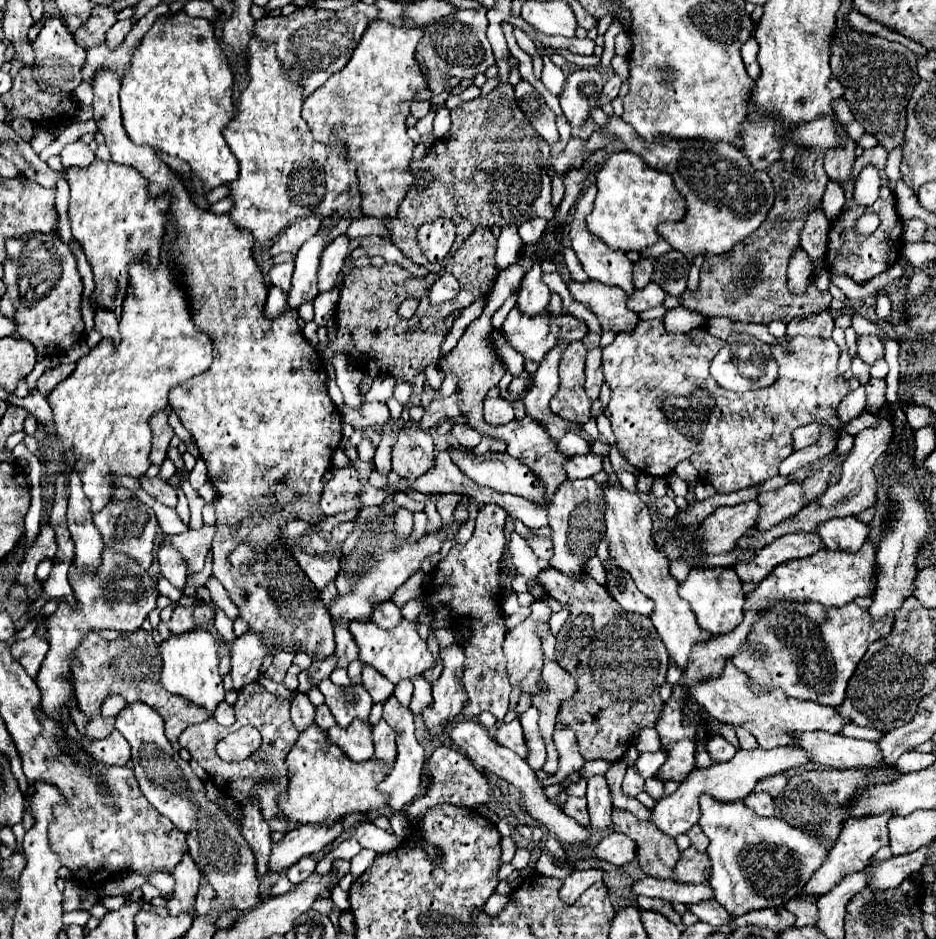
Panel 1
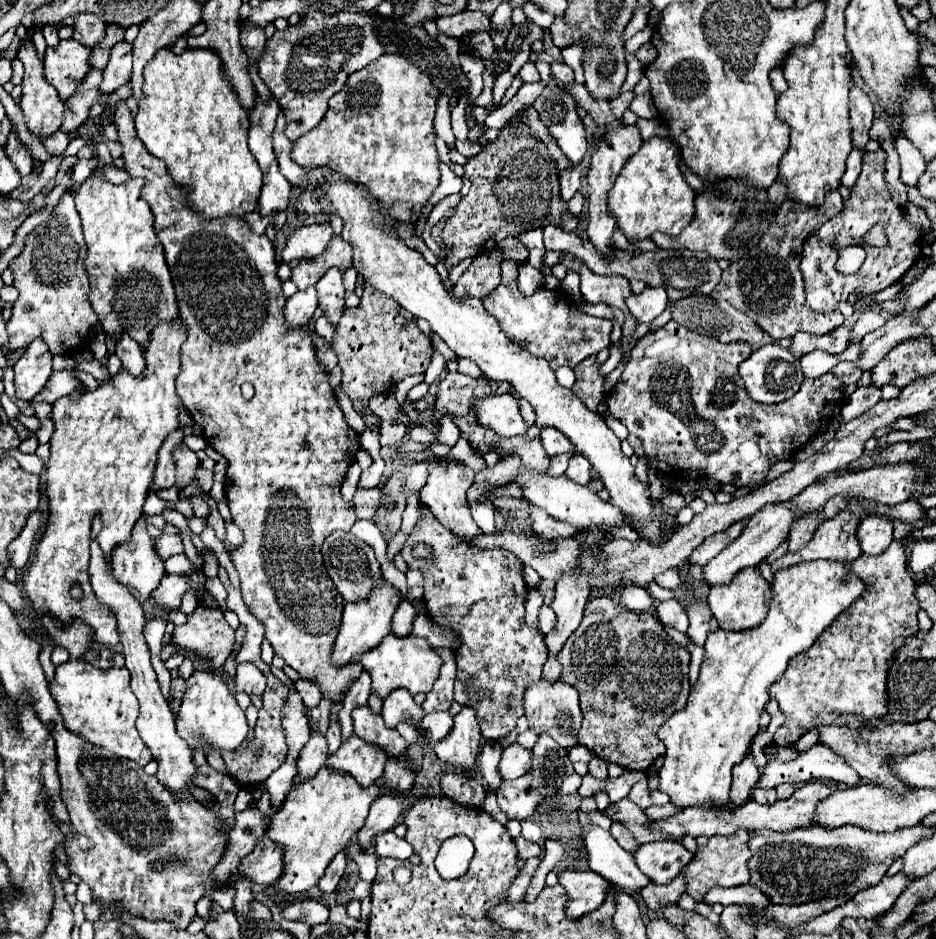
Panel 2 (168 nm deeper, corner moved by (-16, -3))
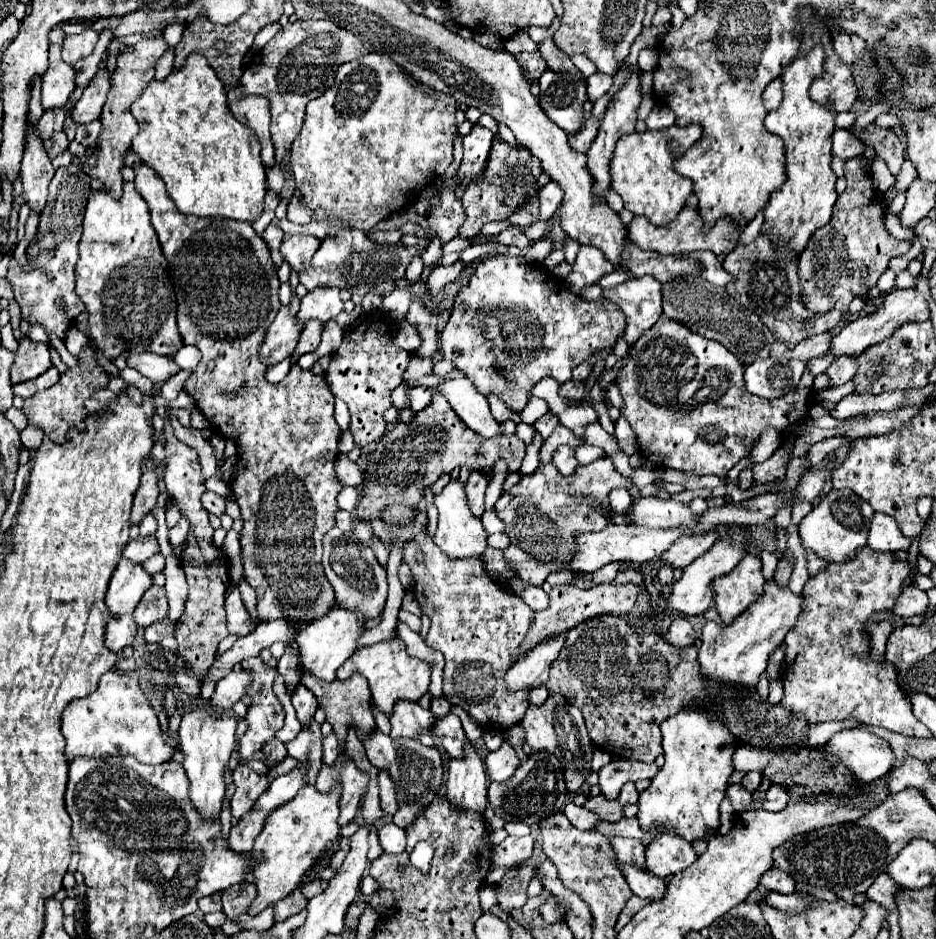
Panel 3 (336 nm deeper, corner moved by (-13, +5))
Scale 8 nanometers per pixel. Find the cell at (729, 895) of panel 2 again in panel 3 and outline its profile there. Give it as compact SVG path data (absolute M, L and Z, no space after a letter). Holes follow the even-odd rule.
M777 867L761 877L761 885L767 887L769 891L777 891L777 893L793 893L795 885L789 885L789 883L793 883L791 875L783 873L783 869L777 869Z

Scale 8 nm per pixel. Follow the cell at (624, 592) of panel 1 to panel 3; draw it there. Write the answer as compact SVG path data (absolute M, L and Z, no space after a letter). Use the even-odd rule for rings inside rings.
M675 617L667 633L667 643L677 649L683 649L683 647L691 647L695 639L697 635L693 631L693 625L685 617Z

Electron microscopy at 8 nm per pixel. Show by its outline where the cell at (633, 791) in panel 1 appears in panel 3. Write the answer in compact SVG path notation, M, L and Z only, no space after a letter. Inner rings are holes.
M627 783L627 785L621 789L619 801L621 801L623 805L629 805L629 803L637 803L637 799L639 799L639 793L637 793L635 785L633 785L633 783Z

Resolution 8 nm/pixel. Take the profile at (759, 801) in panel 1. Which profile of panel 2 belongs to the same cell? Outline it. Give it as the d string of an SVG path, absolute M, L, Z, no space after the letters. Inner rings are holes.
M758 789L758 791L754 793L754 799L756 799L760 805L774 805L774 803L778 801L774 789Z

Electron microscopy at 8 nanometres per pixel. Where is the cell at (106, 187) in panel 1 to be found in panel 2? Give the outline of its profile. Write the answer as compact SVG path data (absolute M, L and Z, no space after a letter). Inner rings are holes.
M88 177L76 191L76 209L80 213L84 239L88 245L86 265L88 265L90 283L92 283L90 303L98 313L100 325L104 327L106 333L110 333L112 337L118 337L120 333L128 333L140 345L148 341L148 333L152 327L156 327L162 319L166 321L174 319L178 313L170 271L164 259L164 249L154 231L154 217L152 217L150 205L142 199L142 187L144 187L142 177L128 179L122 185Z

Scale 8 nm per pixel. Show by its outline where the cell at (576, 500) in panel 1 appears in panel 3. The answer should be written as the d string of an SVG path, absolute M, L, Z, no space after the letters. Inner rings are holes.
M557 635L533 647L505 675L505 683L509 685L509 689L537 689L545 685L549 667L557 659L559 651L563 649L563 643L565 643L565 635Z

